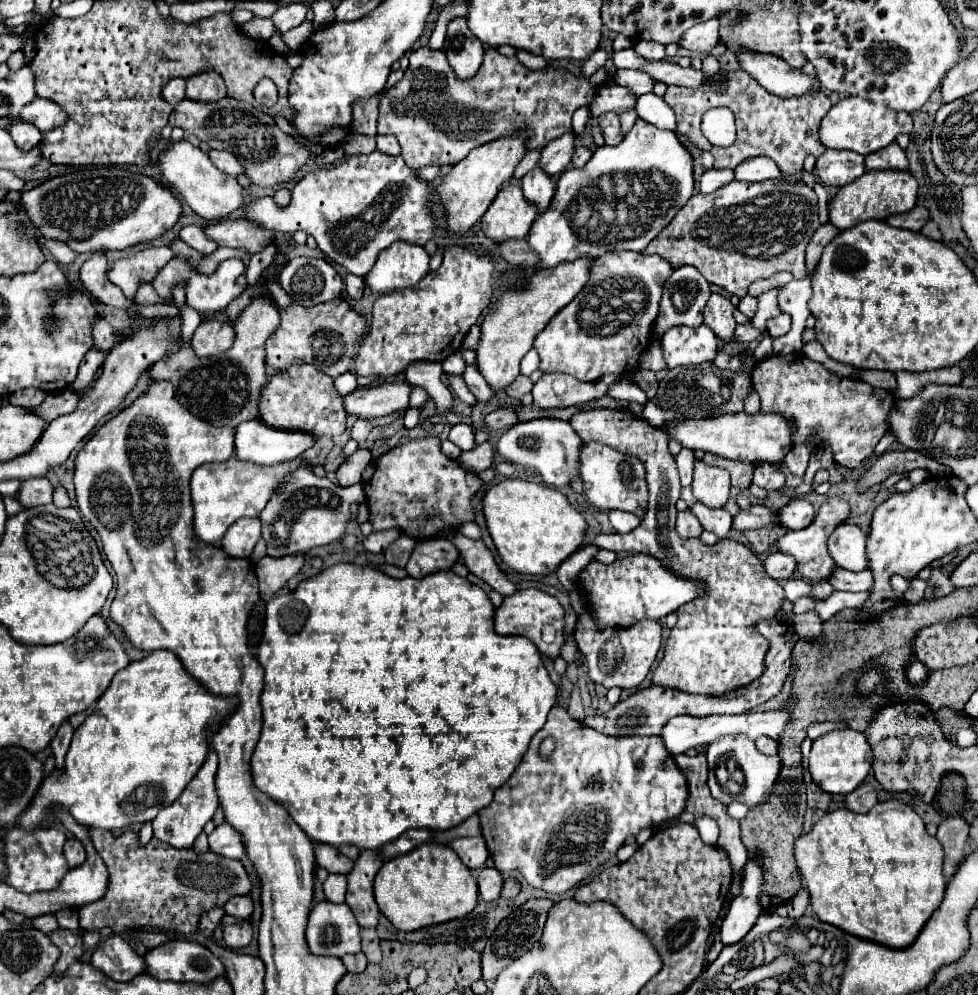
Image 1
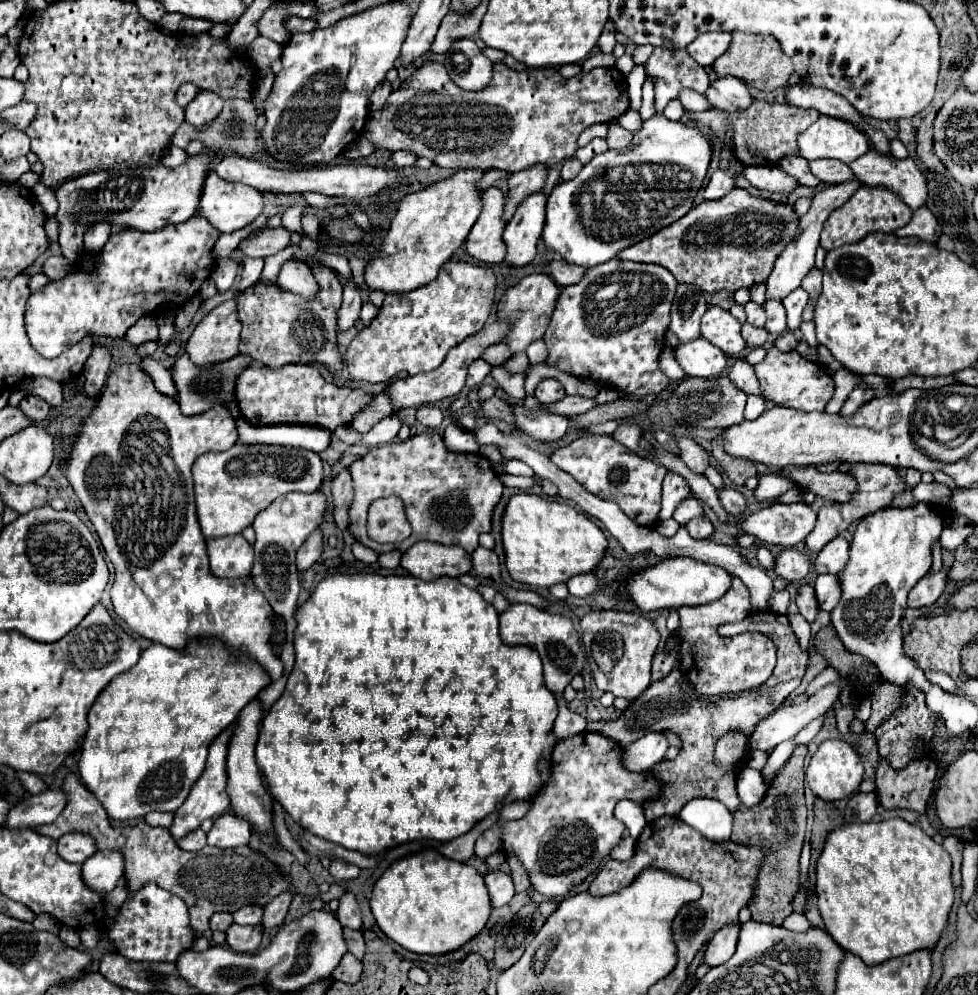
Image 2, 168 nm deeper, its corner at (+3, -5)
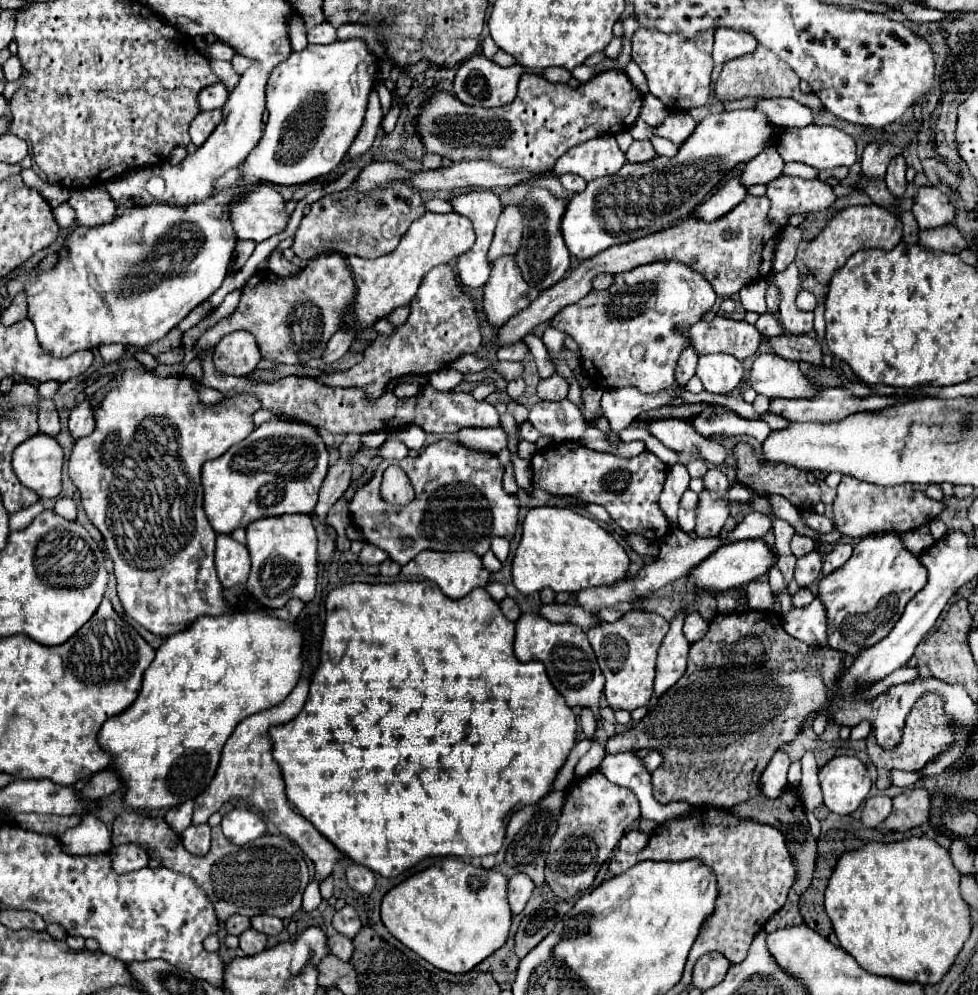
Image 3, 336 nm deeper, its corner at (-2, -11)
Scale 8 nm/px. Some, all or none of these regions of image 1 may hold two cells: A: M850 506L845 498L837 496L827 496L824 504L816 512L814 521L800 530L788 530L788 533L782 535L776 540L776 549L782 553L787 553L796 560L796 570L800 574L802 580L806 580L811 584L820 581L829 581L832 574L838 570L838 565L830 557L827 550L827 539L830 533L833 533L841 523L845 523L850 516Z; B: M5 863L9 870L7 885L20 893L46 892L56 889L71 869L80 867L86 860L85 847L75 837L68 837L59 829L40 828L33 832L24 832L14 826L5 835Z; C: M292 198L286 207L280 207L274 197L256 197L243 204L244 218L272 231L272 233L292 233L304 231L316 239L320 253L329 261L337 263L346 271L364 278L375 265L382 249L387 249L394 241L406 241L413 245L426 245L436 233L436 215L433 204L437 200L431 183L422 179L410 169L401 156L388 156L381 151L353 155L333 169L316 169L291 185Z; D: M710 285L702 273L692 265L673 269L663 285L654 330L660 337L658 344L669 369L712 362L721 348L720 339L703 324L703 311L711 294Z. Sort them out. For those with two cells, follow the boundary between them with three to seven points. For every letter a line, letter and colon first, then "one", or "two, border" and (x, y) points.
A: one
B: two, border (67, 840), (63, 843), (62, 853), (69, 869)
C: one
D: two, border (702, 324), (700, 323), (697, 326), (671, 326), (659, 336)

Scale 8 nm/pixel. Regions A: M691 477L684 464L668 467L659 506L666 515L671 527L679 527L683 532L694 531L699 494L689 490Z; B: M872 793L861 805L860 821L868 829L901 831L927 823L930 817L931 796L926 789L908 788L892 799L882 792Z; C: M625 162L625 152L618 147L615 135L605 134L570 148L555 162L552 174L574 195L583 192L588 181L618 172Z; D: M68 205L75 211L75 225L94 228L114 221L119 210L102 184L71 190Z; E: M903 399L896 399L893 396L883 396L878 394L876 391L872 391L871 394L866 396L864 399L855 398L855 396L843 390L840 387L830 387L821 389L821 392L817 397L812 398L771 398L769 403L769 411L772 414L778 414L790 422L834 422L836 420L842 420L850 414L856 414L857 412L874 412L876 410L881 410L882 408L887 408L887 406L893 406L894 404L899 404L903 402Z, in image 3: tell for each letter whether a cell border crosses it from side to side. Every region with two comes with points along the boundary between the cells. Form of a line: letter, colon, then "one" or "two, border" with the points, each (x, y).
A: two, border (688, 490), (679, 500), (676, 512), (676, 525)
B: two, border (891, 799), (892, 804), (889, 814), (876, 827)
C: two, border (558, 177), (562, 173), (571, 172), (576, 173), (587, 182)
D: one
E: one

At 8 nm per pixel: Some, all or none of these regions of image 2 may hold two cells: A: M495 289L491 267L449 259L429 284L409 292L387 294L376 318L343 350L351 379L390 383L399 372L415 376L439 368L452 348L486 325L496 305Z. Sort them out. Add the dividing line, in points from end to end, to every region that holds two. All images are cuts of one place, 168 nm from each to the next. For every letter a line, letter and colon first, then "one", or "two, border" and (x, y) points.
A: one

